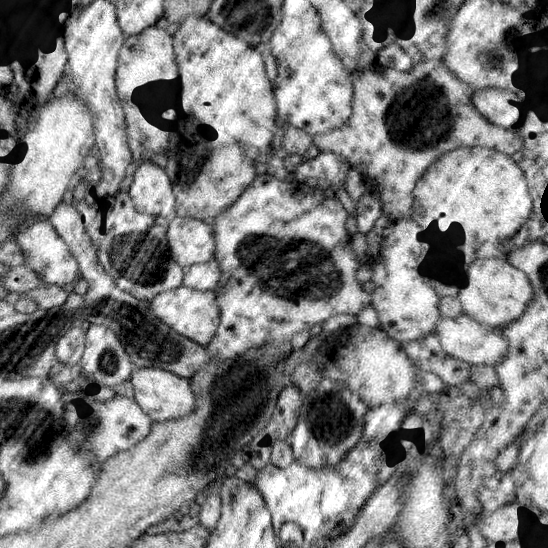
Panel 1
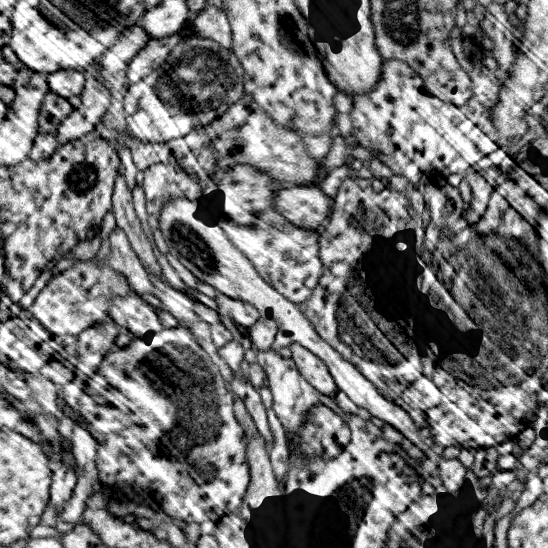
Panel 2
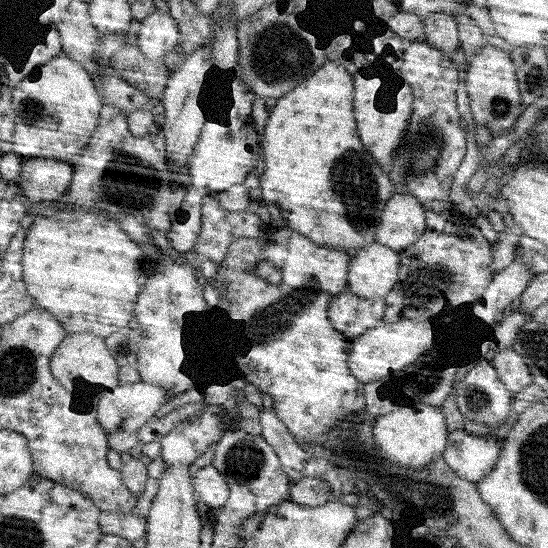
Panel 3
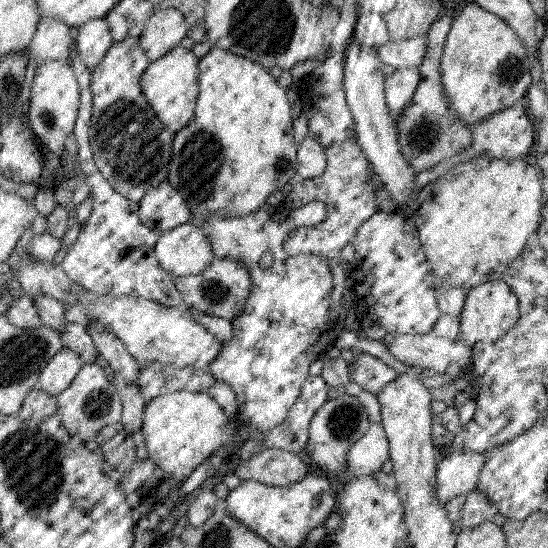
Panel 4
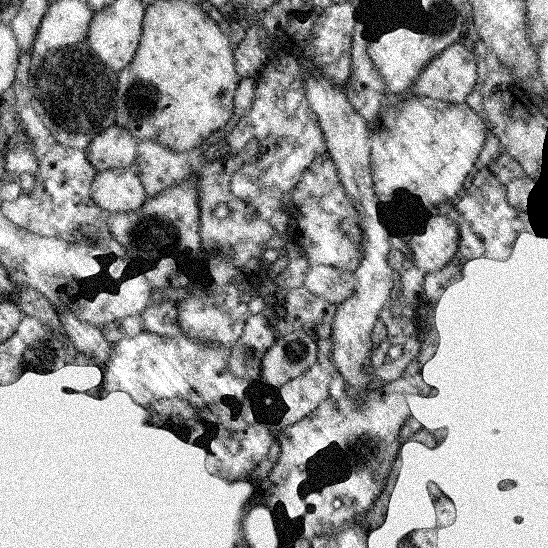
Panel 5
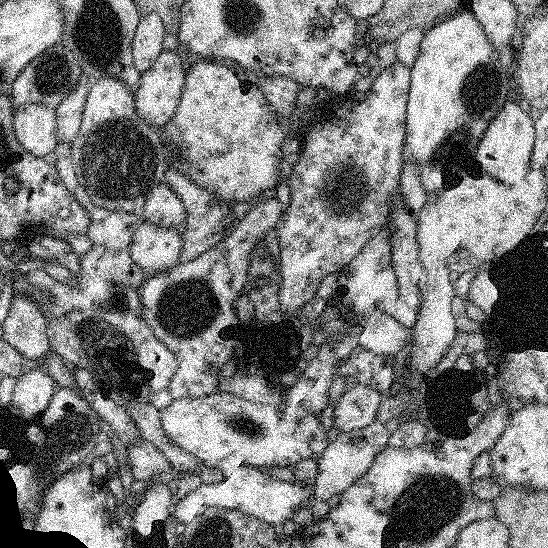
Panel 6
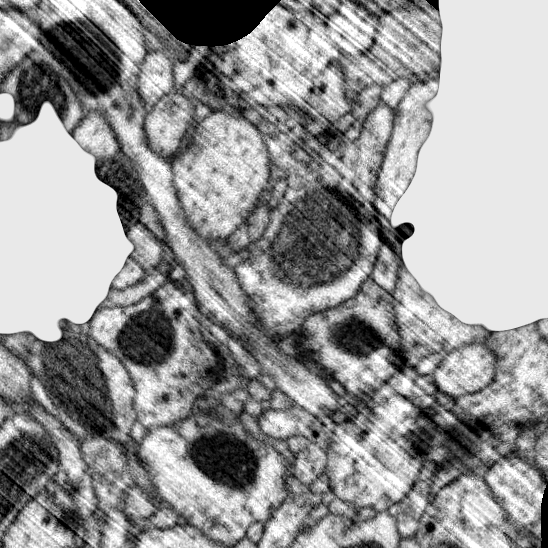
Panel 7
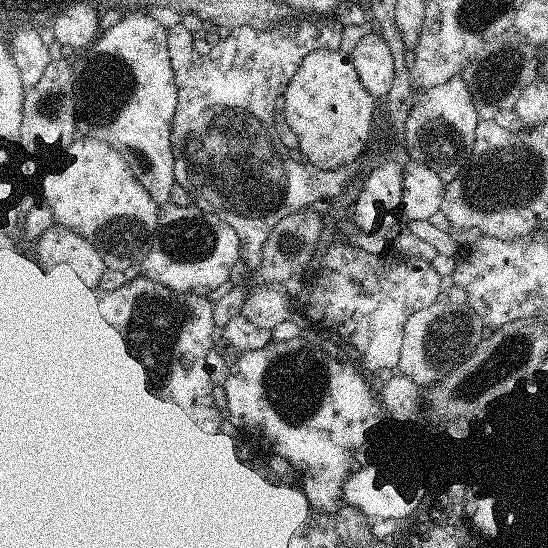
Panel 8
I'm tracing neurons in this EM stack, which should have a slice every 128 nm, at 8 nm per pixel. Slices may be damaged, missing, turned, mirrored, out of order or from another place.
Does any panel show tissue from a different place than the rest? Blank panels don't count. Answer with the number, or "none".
2

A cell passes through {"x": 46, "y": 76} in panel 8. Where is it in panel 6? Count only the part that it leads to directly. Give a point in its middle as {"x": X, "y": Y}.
{"x": 505, "y": 150}

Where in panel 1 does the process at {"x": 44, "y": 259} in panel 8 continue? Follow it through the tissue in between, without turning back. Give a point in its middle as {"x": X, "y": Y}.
{"x": 497, "y": 289}

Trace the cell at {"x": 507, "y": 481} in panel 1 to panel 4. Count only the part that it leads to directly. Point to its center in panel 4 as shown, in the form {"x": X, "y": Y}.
{"x": 479, "y": 509}

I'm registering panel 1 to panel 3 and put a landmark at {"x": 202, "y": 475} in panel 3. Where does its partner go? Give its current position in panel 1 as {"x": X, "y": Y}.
{"x": 376, "y": 424}

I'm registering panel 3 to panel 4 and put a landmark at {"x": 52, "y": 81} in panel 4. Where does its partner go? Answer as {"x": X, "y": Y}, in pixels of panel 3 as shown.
{"x": 495, "y": 84}

